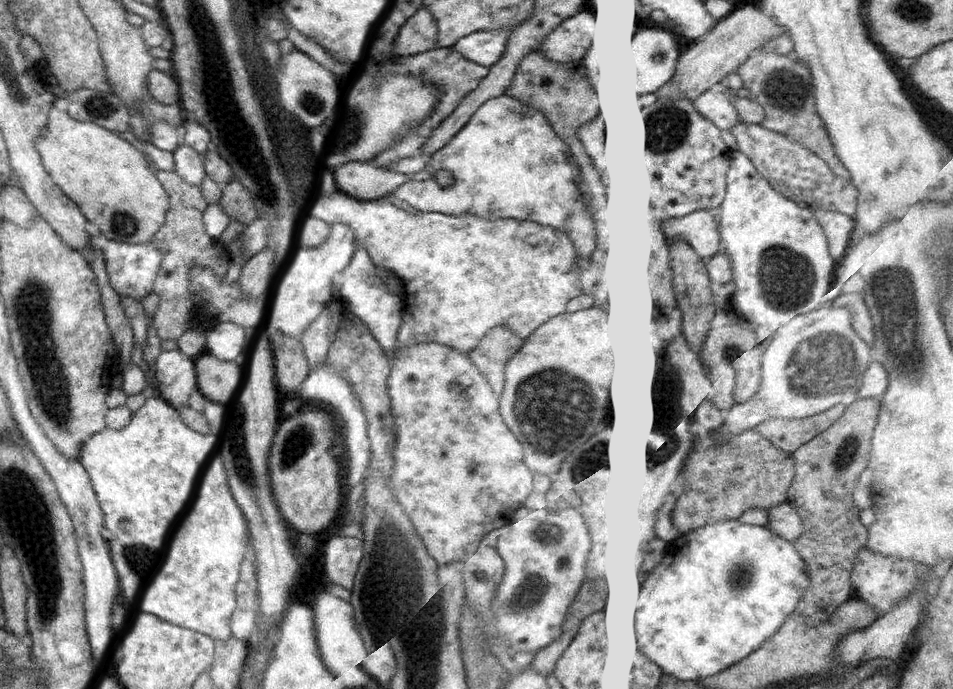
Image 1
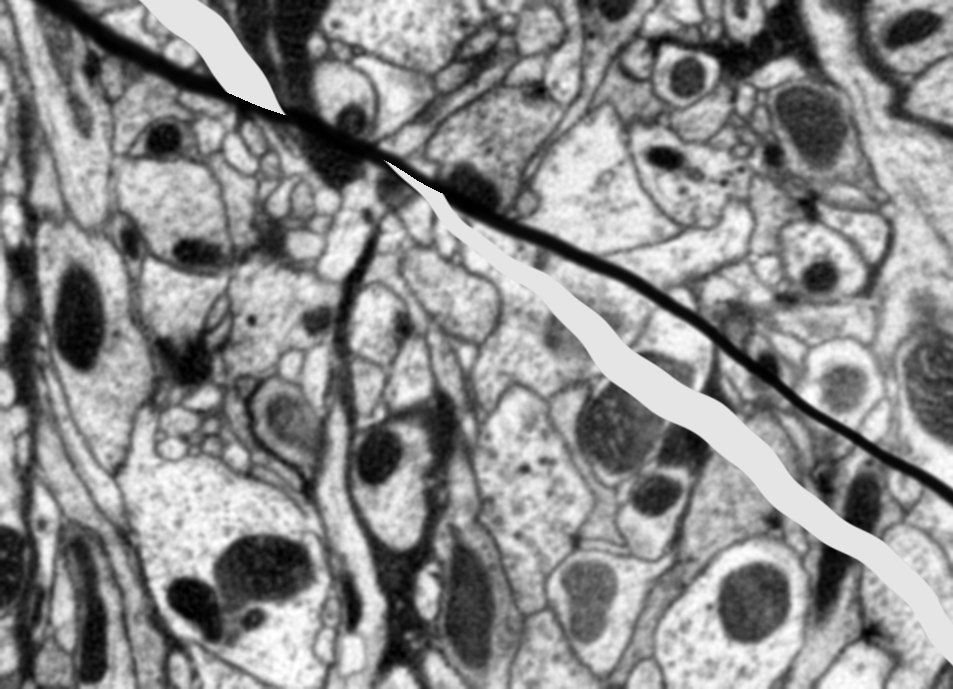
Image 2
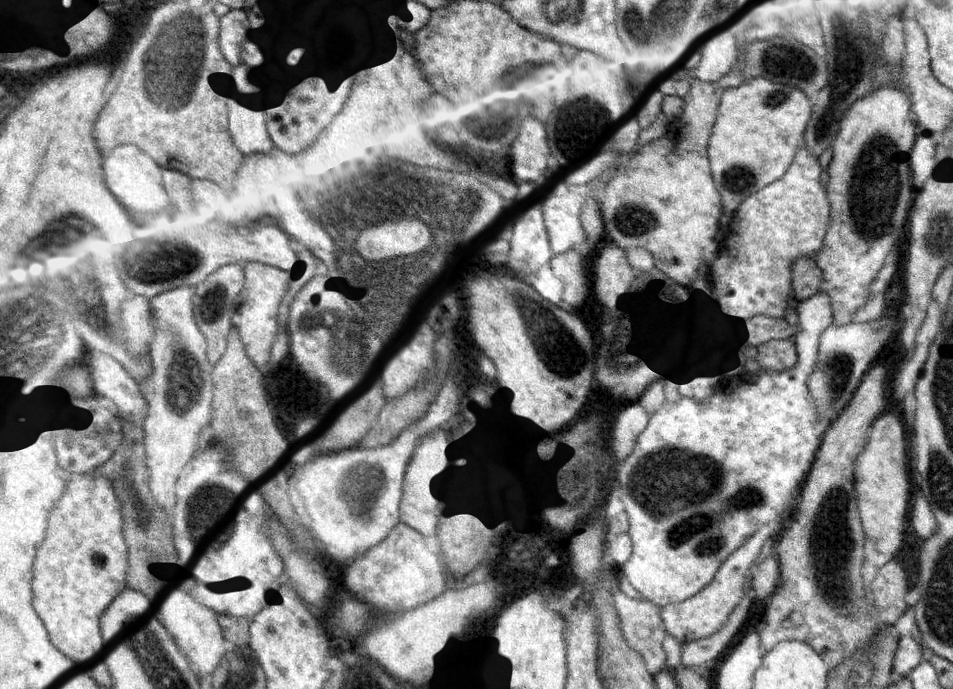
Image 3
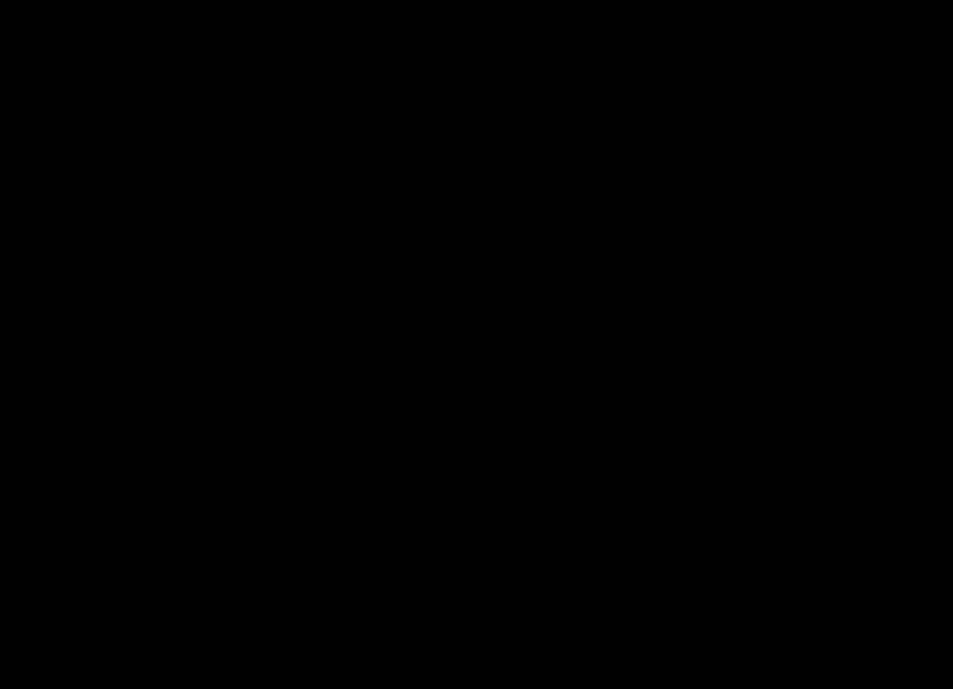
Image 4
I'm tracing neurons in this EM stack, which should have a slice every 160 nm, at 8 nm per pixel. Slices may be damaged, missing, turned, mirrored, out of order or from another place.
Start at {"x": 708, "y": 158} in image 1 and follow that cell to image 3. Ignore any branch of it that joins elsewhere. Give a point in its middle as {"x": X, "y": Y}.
{"x": 293, "y": 112}

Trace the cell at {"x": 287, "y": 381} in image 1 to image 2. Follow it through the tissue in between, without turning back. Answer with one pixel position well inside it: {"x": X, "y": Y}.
{"x": 368, "y": 384}

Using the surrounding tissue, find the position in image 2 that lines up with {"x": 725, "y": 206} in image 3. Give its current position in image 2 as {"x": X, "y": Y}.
{"x": 226, "y": 294}

